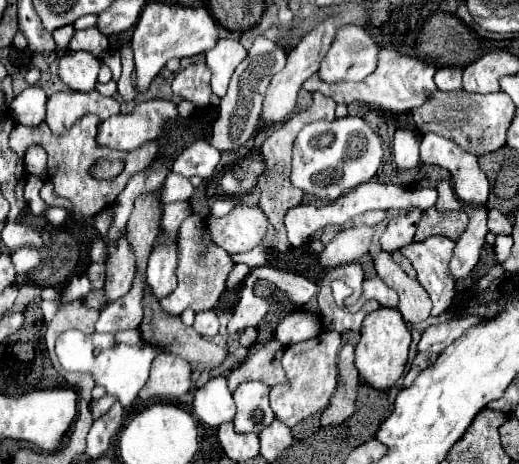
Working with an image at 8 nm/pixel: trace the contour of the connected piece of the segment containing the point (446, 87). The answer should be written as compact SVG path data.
M439 68L435 74L435 84L443 92L453 92L453 90L463 90L461 86L461 70L459 68Z

